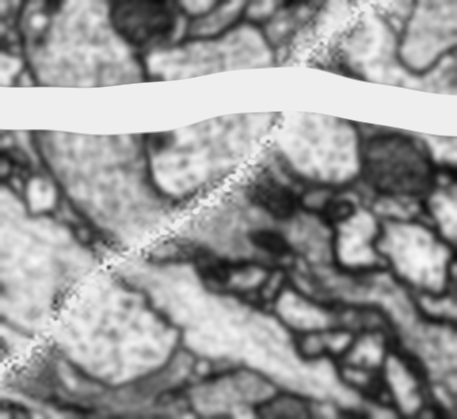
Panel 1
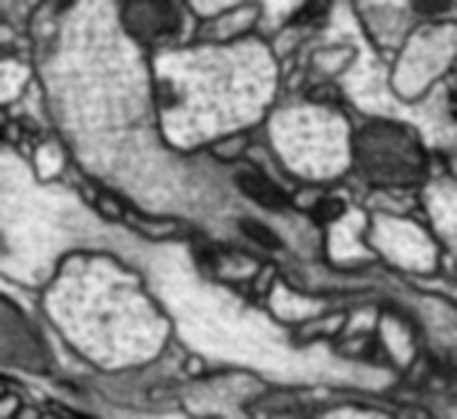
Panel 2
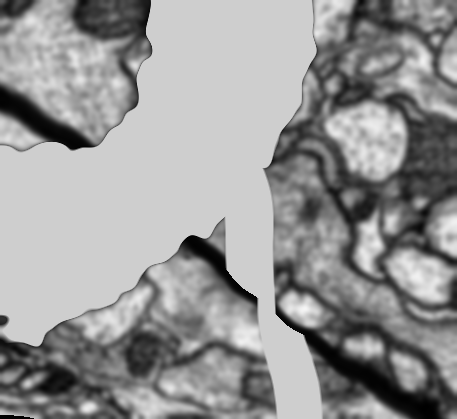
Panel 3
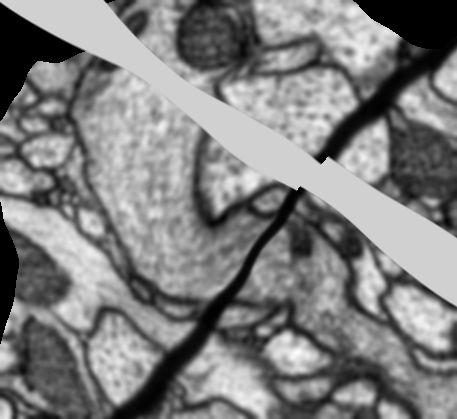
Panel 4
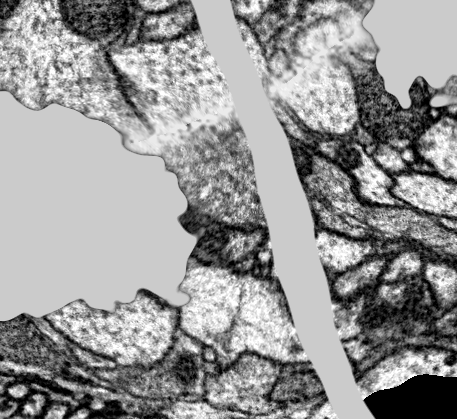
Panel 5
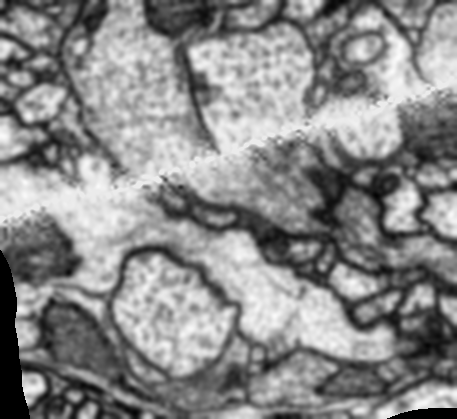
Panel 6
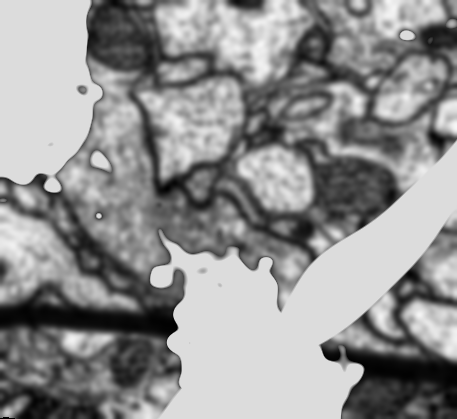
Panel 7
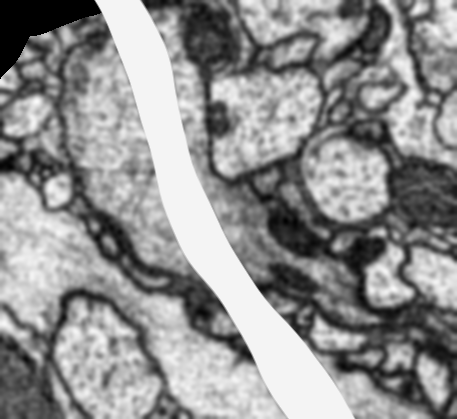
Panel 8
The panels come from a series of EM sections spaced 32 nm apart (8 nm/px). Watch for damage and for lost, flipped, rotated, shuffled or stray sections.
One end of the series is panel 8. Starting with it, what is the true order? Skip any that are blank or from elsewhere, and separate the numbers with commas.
8, 2, 1, 6, 5, 4, 3, 7

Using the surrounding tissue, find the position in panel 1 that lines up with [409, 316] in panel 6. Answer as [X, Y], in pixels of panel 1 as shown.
[351, 369]

